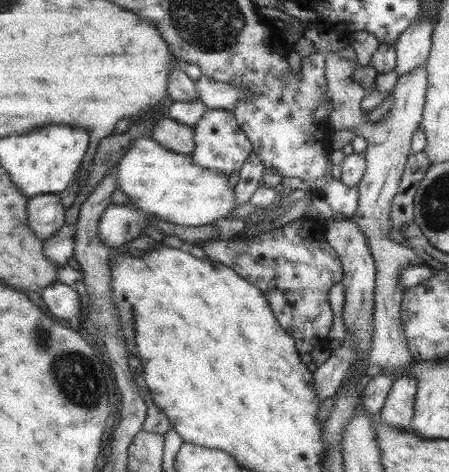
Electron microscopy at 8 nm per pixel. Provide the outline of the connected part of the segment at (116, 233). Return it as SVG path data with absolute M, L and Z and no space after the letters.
M110 205L99 226L99 235L106 246L118 248L144 234L150 220L142 209L124 205Z

